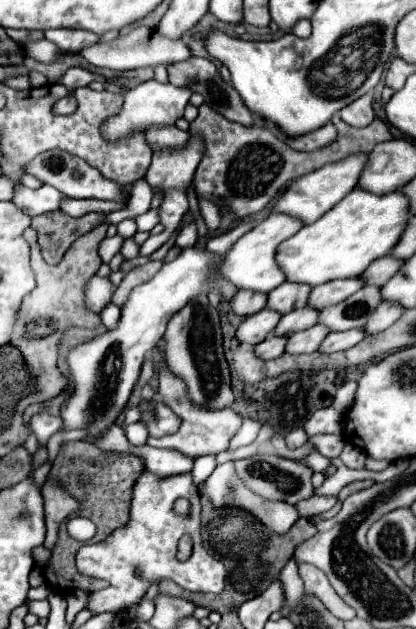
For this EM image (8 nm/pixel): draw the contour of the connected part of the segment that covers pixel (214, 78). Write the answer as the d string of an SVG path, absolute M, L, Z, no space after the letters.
M188 58L184 62L176 62L176 64L170 64L168 66L168 76L170 76L170 84L174 86L184 86L184 88L190 88L192 92L198 92L204 96L206 104L210 108L214 108L216 112L220 112L224 118L232 120L232 122L238 122L238 124L244 124L244 126L252 126L254 124L254 116L252 112L246 108L246 104L242 102L240 94L232 88L232 84L224 82L222 76L218 74L216 66L208 60L208 58Z

